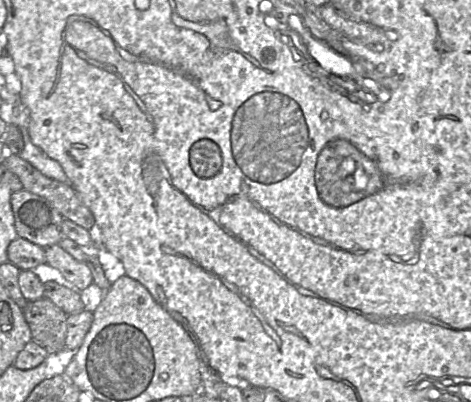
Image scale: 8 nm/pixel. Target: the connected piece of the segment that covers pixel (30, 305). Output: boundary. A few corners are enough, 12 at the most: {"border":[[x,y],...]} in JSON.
{"border":[[51,300],[22,309],[32,340],[65,348],[68,315]]}

